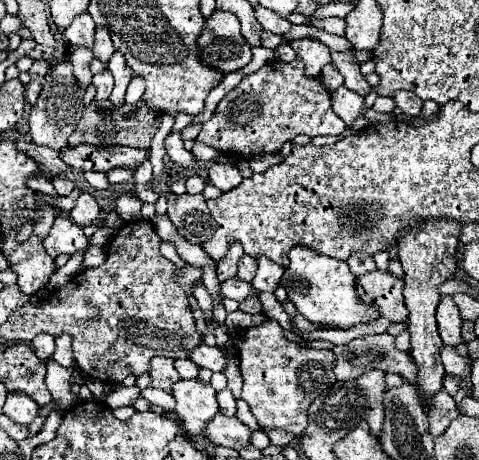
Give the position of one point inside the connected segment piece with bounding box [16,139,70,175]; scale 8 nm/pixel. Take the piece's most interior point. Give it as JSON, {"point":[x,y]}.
{"point":[51,161]}

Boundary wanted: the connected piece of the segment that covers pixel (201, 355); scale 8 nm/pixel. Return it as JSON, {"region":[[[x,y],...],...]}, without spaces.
{"region":[[[204,343],[198,345],[198,347],[192,351],[190,359],[192,359],[198,367],[206,367],[206,369],[210,369],[210,371],[224,371],[224,367],[228,365],[228,359],[226,359],[226,355],[224,355],[222,349],[218,349],[216,345],[214,345],[214,347],[208,347],[208,345],[204,345]]]}

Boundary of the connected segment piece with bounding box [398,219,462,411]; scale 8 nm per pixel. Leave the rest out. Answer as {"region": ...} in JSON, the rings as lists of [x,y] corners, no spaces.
{"region":[[[442,219],[442,221],[430,221],[420,227],[414,227],[408,231],[408,235],[402,235],[398,243],[398,257],[404,267],[404,301],[410,311],[408,315],[408,331],[410,331],[410,357],[418,367],[416,375],[416,393],[418,399],[428,411],[426,403],[430,401],[432,395],[436,395],[442,389],[444,381],[444,365],[440,361],[440,351],[442,351],[442,339],[438,333],[436,325],[436,309],[440,303],[438,295],[438,285],[452,279],[456,269],[458,269],[458,249],[460,249],[460,231],[462,225],[452,221],[452,219]]]}

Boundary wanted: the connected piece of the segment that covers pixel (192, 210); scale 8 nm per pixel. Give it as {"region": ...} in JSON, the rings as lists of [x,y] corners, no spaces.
{"region":[[[168,193],[168,217],[178,233],[194,245],[206,243],[216,229],[216,221],[212,219],[202,195]]]}

